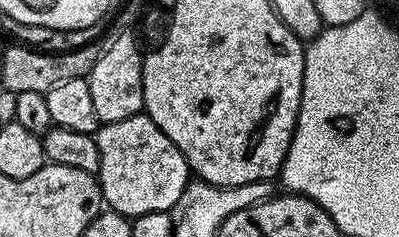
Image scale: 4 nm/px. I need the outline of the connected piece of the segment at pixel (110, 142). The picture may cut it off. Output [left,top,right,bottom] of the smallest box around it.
[96,112,192,219]

